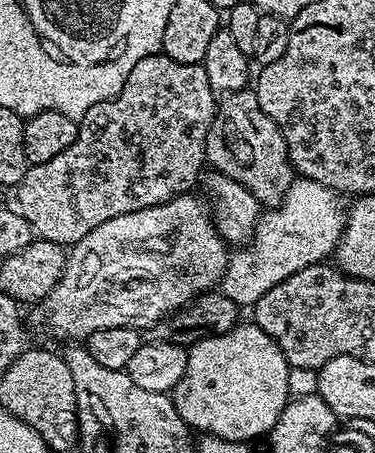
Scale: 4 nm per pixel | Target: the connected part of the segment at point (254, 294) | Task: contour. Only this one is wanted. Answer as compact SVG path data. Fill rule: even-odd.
M295 177L288 192L277 206L267 209L254 225L252 237L241 248L226 259L226 271L220 283L221 293L228 296L240 308L252 308L268 292L268 288L276 288L280 280L288 280L296 272L309 266L316 266L327 261L326 258L338 249L338 241L342 239L342 228L346 225L344 206L341 206L339 195L333 190L324 188L324 184L316 184L316 180Z

